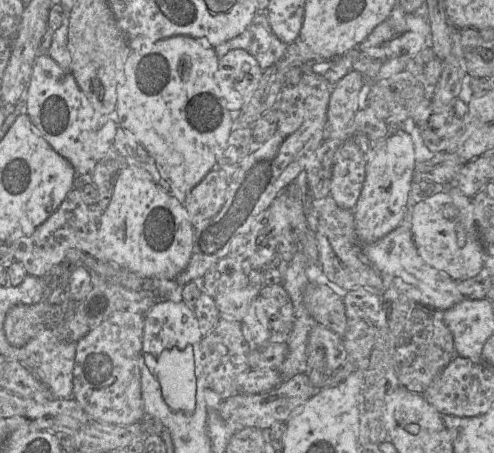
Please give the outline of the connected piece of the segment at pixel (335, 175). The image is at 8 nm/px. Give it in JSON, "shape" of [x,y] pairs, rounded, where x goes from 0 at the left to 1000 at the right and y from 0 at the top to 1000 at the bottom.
{"shape":[[[702,307],[682,331],[674,355],[668,433],[684,457],[715,464],[729,435],[743,380],[743,351],[715,307]]]}

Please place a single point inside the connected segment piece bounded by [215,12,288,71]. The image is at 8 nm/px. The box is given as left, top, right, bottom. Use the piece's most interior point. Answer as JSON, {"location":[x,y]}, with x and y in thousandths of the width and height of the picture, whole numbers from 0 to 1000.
{"location":[524,88]}

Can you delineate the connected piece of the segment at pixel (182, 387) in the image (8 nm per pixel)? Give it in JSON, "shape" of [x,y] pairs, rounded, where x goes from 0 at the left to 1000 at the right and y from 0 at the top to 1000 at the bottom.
{"shape":[[[387,762],[374,770],[336,770],[316,790],[312,828],[324,843],[338,896],[360,909],[383,912],[397,890],[397,830]]]}

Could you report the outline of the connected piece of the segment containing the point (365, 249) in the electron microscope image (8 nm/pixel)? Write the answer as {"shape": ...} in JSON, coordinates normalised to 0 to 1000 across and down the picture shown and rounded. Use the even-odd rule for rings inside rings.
{"shape":[[[822,459],[814,490],[789,514],[751,539],[725,541],[741,576],[769,603],[781,638],[800,631],[840,667],[901,687],[941,656],[931,645],[925,620],[864,583],[848,563],[834,523],[834,461]]]}

